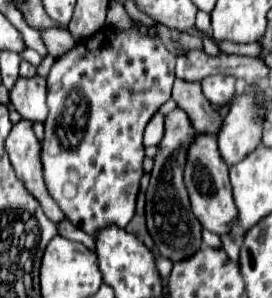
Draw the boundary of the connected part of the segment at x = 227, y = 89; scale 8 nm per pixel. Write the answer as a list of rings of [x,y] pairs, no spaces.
[[[210,76],[204,78],[202,82],[202,92],[206,94],[206,98],[216,106],[228,106],[232,96],[234,96],[234,84],[236,78],[234,76]]]

